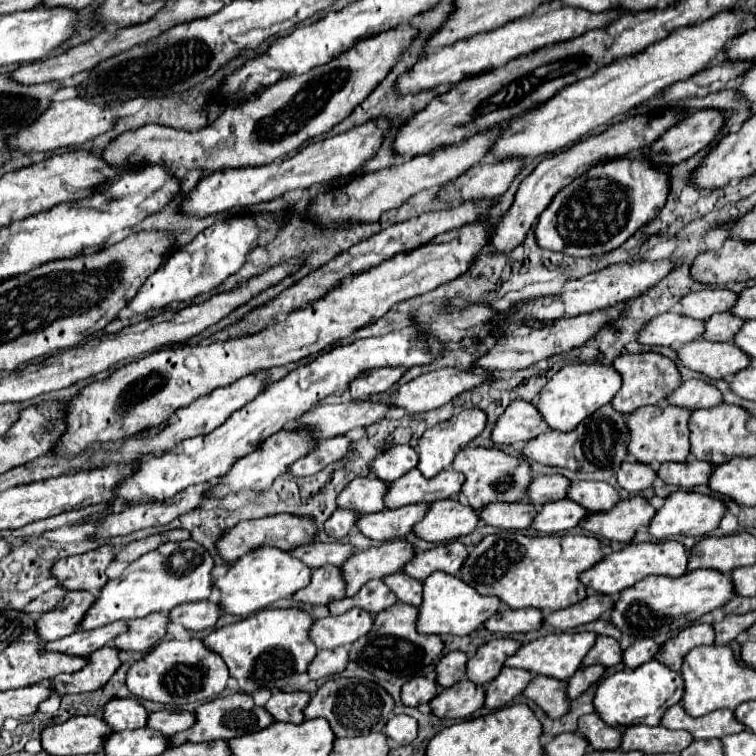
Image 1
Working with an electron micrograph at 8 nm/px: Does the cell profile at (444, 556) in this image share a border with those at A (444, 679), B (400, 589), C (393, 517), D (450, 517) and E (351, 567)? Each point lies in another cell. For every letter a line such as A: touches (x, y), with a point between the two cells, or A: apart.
A: apart
B: touches (411, 576)
C: apart
D: touches (447, 541)
E: touches (407, 561)

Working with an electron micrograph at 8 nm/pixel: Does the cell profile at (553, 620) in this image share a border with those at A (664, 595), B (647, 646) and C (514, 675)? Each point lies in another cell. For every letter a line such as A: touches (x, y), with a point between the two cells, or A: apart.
A: touches (611, 607)
B: apart
C: apart

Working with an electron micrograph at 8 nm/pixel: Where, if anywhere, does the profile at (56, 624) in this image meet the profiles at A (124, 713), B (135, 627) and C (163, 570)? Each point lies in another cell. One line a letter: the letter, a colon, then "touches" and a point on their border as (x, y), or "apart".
A: apart
B: apart
C: touches (84, 613)

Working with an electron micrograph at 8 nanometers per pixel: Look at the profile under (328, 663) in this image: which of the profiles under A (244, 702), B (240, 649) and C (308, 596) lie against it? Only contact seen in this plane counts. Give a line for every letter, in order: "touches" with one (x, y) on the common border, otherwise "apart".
A: apart
B: touches (310, 662)
C: apart

